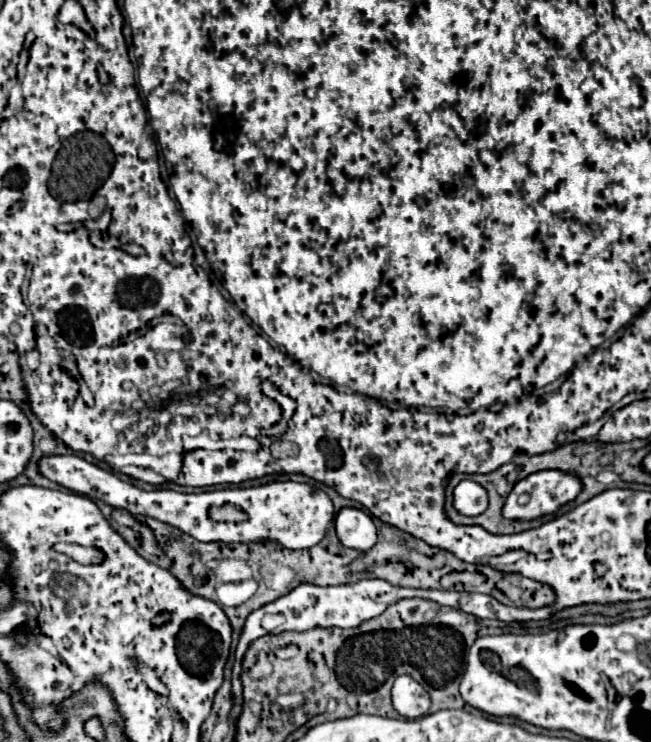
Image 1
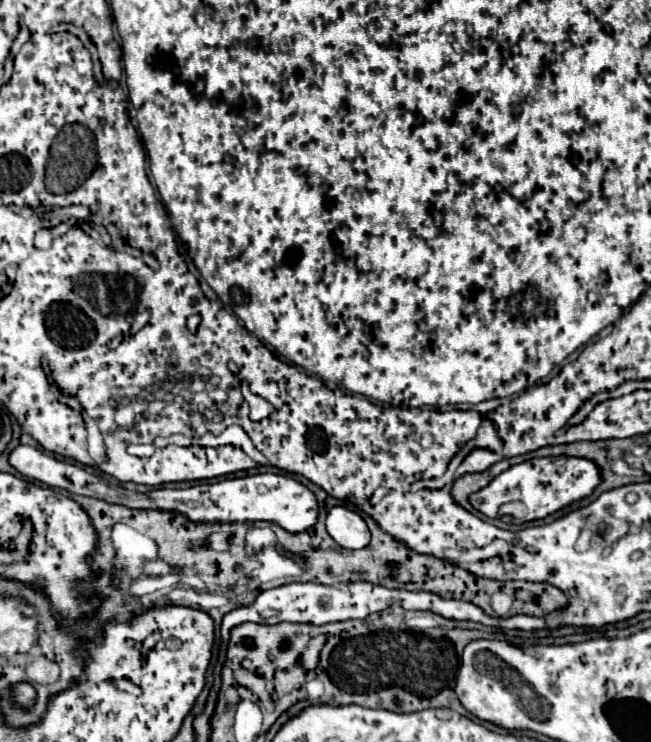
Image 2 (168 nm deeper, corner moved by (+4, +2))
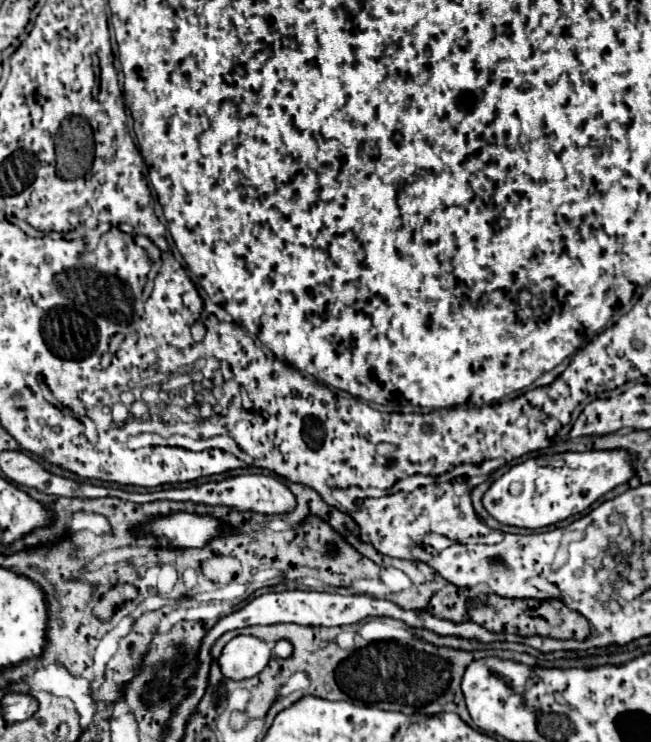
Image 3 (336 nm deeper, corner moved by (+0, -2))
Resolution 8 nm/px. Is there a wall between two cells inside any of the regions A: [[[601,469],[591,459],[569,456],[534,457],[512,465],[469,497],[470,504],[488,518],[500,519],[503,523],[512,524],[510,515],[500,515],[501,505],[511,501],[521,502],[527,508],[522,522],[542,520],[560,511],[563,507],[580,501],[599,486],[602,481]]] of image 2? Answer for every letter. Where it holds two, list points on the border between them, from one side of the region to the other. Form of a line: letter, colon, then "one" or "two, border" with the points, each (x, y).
A: one

